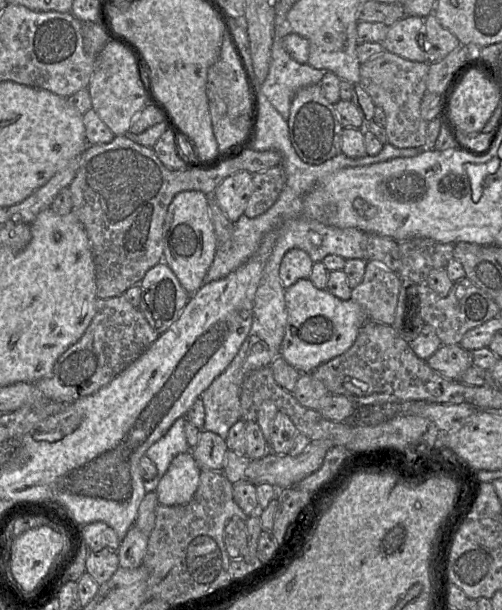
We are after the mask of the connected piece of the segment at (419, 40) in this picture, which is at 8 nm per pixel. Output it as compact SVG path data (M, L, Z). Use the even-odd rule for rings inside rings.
M405 16L389 27L387 36L382 42L386 51L404 59L428 63L423 48L424 18Z

